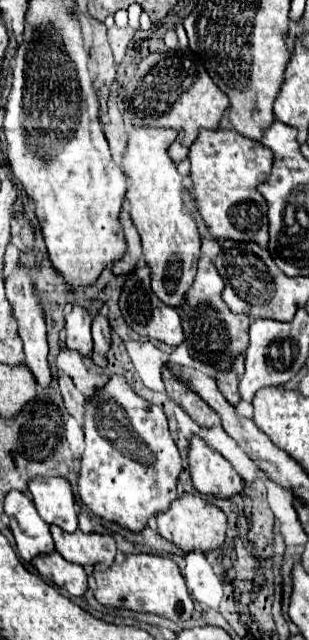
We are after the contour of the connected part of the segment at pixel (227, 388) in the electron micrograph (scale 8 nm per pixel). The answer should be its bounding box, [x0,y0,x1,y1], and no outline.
[217,358,245,406]

